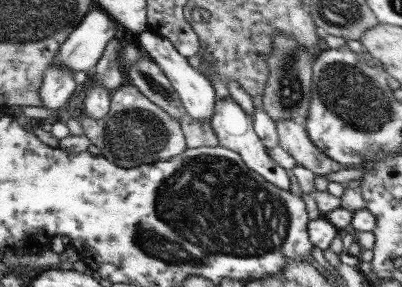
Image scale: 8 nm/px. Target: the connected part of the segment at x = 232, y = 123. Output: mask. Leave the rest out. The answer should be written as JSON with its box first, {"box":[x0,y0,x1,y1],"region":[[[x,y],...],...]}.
{"box":[208,96,289,191],"region":[[[229,96],[222,99],[217,98],[217,103],[214,104],[214,116],[210,118],[208,125],[217,137],[217,143],[222,148],[238,153],[238,156],[241,157],[250,170],[258,173],[270,184],[285,191],[289,190],[286,169],[280,167],[270,156],[266,155],[266,146],[263,145],[257,133],[253,131],[253,118],[243,112],[242,108],[236,102],[233,102]]]}

